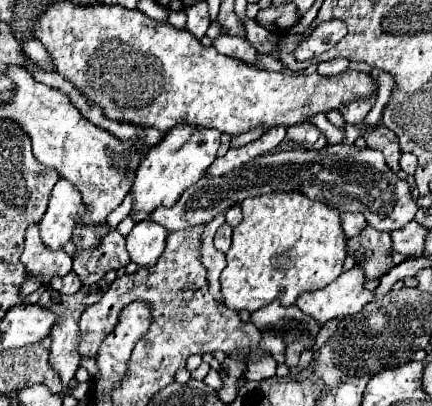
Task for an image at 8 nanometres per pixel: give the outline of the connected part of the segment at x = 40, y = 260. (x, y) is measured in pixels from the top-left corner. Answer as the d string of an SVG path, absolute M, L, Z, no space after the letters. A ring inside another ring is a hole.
M38 223L26 229L26 243L20 261L26 265L30 275L40 275L44 285L48 285L52 277L62 277L72 271L72 257L64 249L54 251L42 245Z

